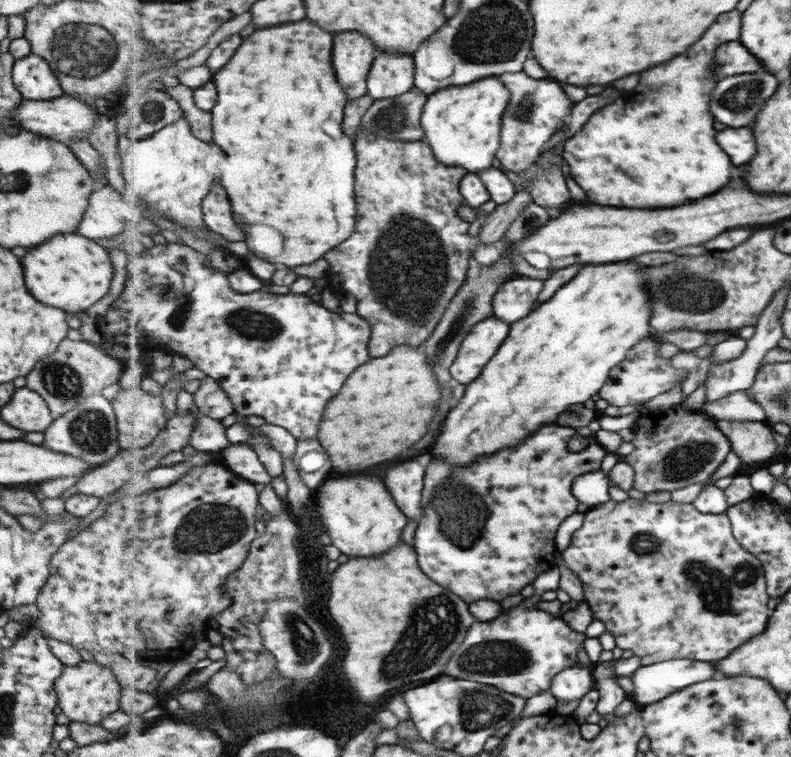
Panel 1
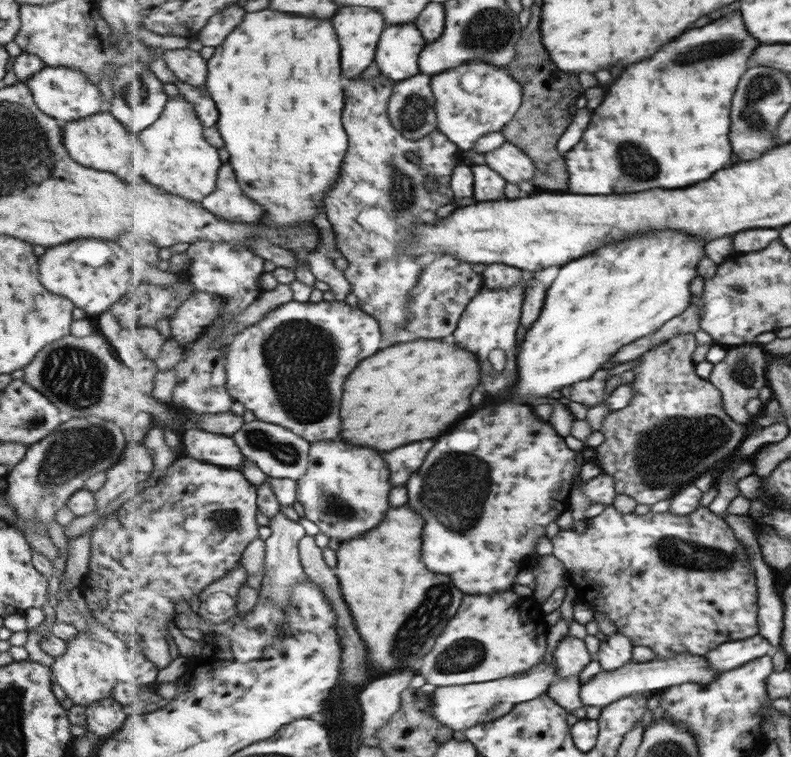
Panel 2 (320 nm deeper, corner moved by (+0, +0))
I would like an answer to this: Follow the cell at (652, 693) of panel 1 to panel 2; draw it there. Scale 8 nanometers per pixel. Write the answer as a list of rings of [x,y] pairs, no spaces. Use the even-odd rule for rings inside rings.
[[[753,636],[751,640],[747,638],[741,642],[721,644],[717,650],[713,650],[713,654],[707,654],[707,658],[715,670],[727,672],[773,652],[769,648],[773,648],[773,644],[769,644],[763,636]]]

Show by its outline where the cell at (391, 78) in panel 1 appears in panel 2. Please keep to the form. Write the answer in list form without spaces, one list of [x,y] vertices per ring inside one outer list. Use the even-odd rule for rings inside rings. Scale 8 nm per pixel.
[[[415,23],[388,25],[377,47],[376,64],[381,73],[397,82],[420,73],[420,56],[428,45]]]

